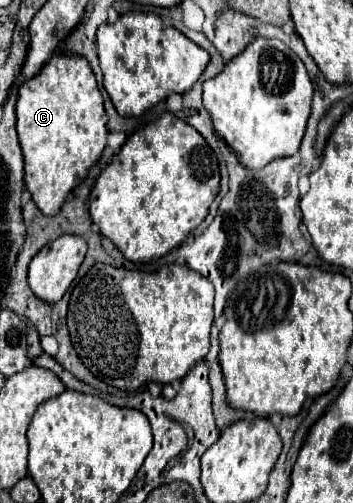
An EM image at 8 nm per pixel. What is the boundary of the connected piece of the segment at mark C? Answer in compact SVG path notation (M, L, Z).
M53 54L41 72L19 86L17 132L25 156L25 186L45 216L55 216L65 198L95 166L107 144L107 114L95 74L85 58Z

